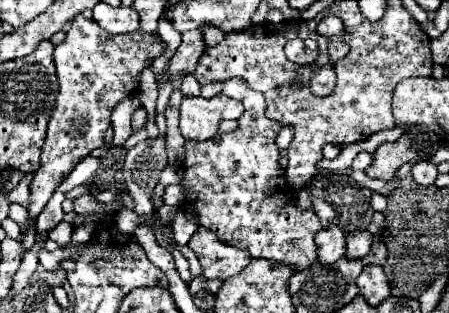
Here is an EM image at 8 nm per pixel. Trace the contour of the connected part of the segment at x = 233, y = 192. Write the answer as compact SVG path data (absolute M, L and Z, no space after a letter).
M242 79L222 83L228 97L244 103L244 115L238 129L222 135L220 141L188 141L182 167L182 187L186 189L186 207L190 207L198 223L216 233L222 243L240 247L252 257L272 259L290 265L294 271L308 269L316 259L314 235L322 229L312 209L300 211L286 185L284 171L278 165L280 149L276 135L280 125L266 117L266 101L260 93L246 87Z

